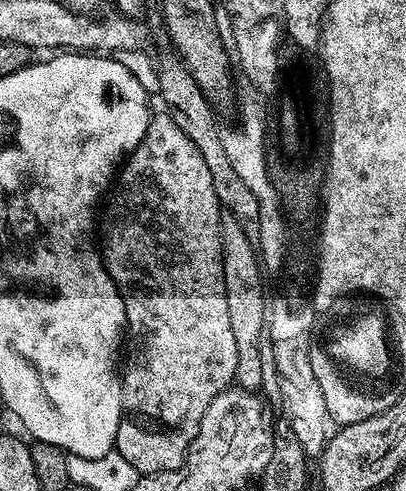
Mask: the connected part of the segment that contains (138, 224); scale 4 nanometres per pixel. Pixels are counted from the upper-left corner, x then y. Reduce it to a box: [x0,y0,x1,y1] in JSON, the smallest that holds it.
[101,112,236,475]

